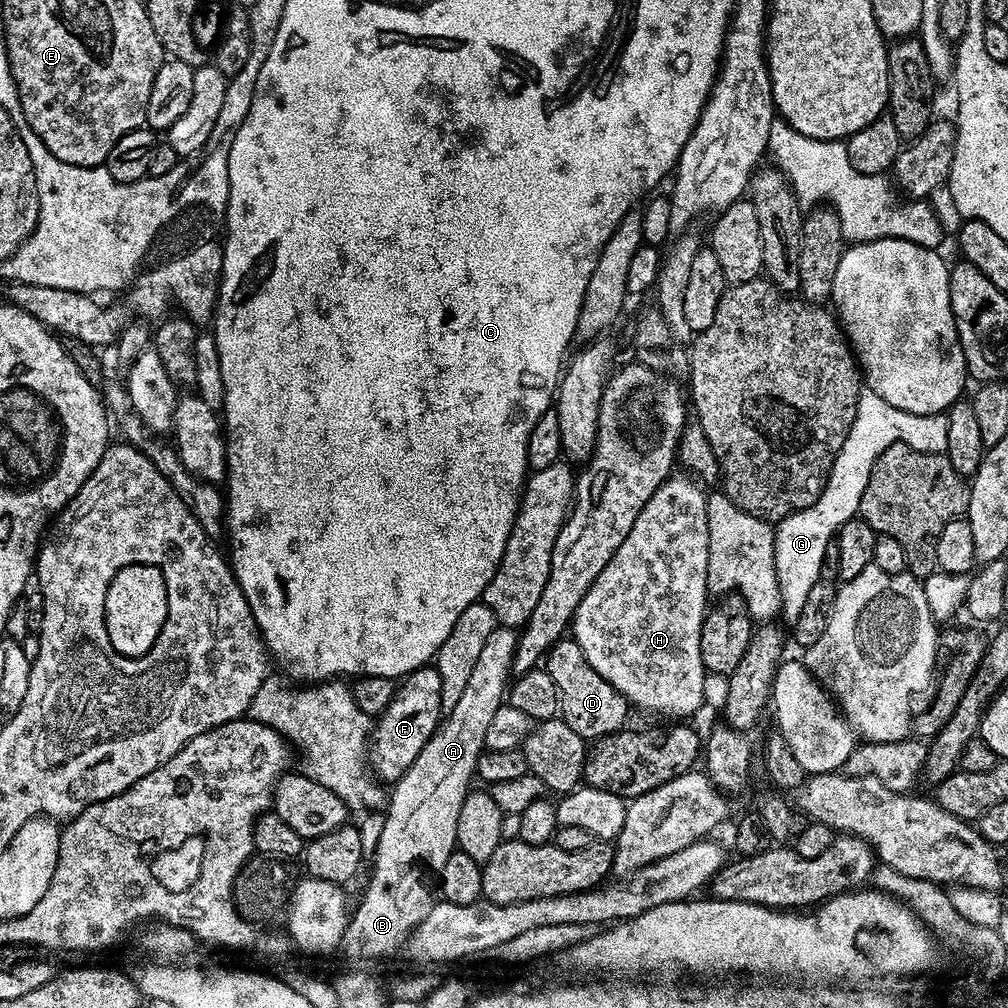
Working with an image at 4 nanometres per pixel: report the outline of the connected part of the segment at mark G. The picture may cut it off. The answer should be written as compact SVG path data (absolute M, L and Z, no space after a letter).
M871 390L860 393L856 401L856 421L848 428L842 442L842 450L828 475L824 493L814 502L814 506L800 512L791 512L775 525L776 578L780 587L782 616L788 622L795 622L806 606L810 586L822 579L824 559L830 556L830 545L840 530L840 525L853 519L859 513L860 499L870 478L872 463L892 444L910 444L923 448L925 452L947 453L948 421L943 415L919 416L913 412L903 412L878 398Z

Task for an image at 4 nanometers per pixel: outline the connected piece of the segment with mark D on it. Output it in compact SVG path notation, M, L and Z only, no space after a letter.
M562 638L553 646L546 657L546 671L554 678L554 686L558 686L560 695L560 712L562 718L586 742L595 742L601 736L609 736L611 732L619 732L628 720L630 705L624 696L590 666L577 646L575 640Z

